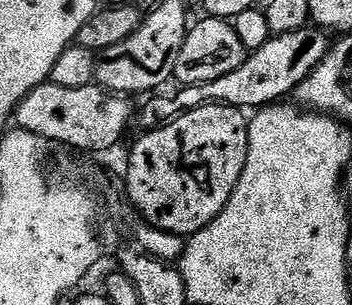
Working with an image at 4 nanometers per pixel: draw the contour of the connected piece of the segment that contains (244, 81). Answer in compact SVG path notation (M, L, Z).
M305 28L298 32L290 32L289 34L278 34L272 36L268 42L262 44L257 50L251 51L245 57L244 63L238 68L234 68L234 72L226 72L226 76L218 76L218 80L210 80L202 84L194 84L193 86L181 85L177 94L172 94L169 98L156 98L160 96L152 96L147 99L148 103L138 110L138 126L140 122L140 130L147 132L149 130L157 130L160 126L165 126L171 122L173 118L177 118L180 114L185 114L187 110L194 108L202 108L203 106L236 106L242 111L247 111L248 106L251 108L263 108L276 103L295 92L302 84L302 80L306 80L306 76L310 76L310 72L314 68L318 68L318 64L322 64L322 60L327 56L330 49L329 35L321 32L316 28Z

